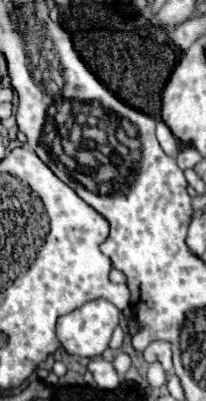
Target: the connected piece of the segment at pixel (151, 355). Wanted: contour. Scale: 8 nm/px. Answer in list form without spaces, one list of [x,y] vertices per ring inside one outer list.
[[[152,341],[152,343],[146,347],[144,357],[146,357],[148,363],[160,361],[166,371],[172,369],[172,347],[170,347],[168,341]]]

